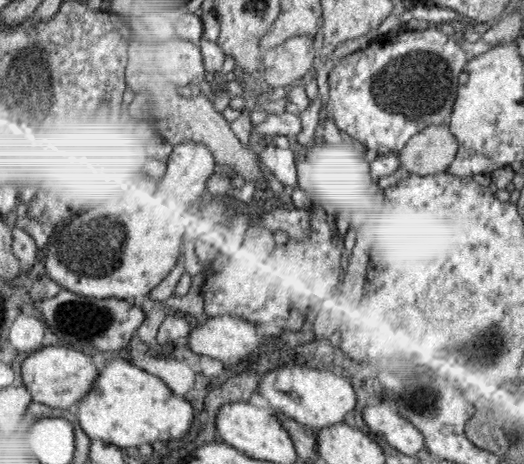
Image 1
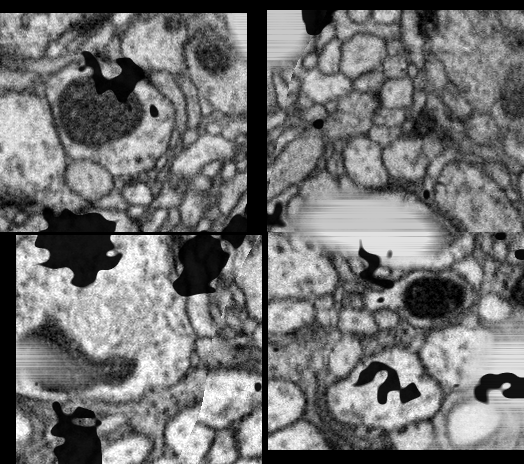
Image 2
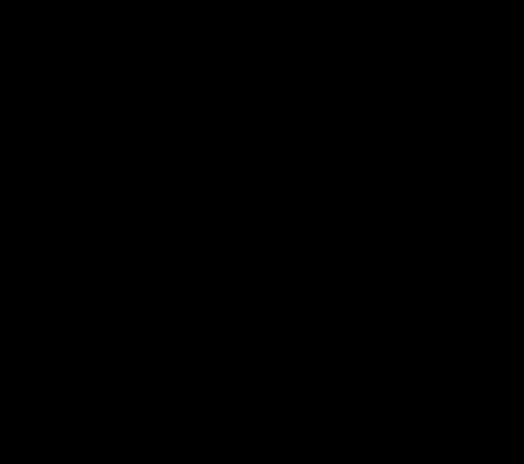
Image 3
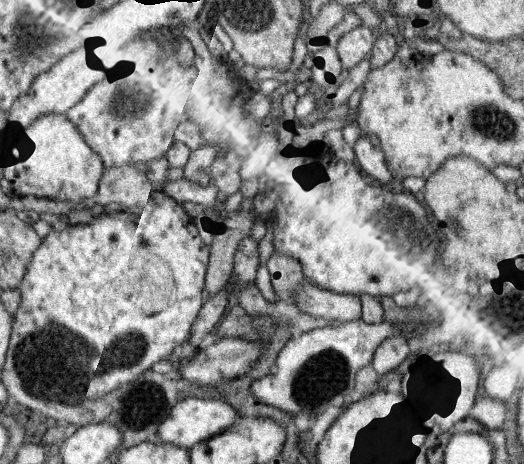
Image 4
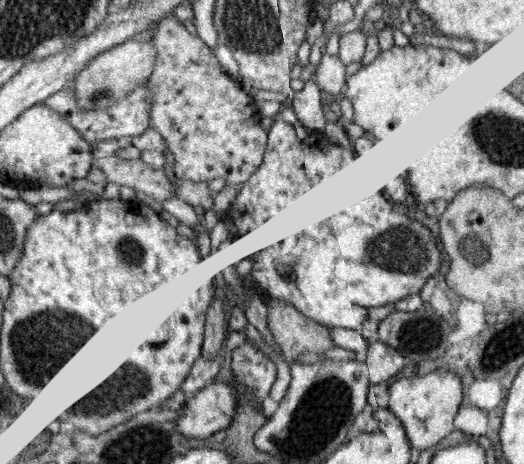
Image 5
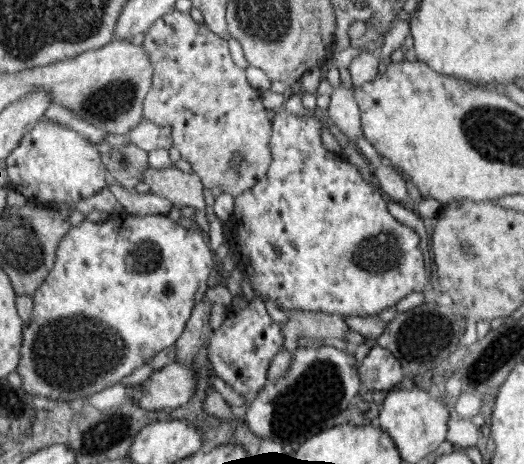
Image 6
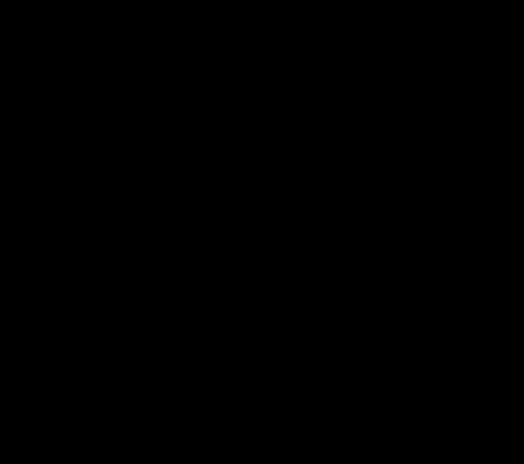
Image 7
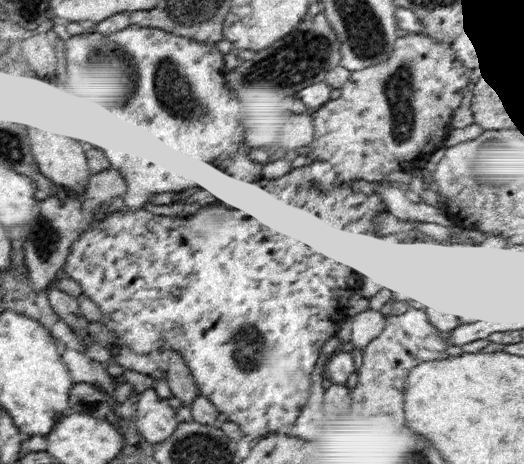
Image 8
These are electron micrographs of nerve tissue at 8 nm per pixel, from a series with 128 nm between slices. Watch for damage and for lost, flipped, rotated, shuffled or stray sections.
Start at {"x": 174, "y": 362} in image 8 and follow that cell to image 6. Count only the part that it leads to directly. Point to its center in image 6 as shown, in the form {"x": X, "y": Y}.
{"x": 301, "y": 323}

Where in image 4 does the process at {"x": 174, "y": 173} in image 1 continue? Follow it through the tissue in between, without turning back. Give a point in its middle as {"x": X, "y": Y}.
{"x": 370, "y": 158}

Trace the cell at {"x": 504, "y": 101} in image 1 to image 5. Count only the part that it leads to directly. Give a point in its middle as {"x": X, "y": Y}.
{"x": 38, "y": 149}

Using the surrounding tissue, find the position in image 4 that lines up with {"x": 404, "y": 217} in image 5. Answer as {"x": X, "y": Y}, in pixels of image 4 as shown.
{"x": 391, "y": 197}

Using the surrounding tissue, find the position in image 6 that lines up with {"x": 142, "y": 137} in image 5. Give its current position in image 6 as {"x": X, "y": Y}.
{"x": 151, "y": 137}

